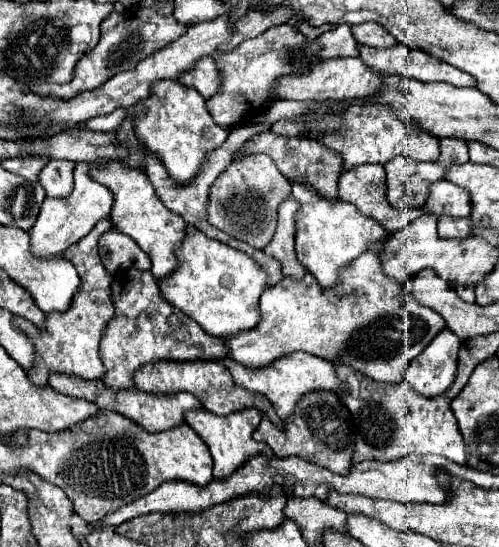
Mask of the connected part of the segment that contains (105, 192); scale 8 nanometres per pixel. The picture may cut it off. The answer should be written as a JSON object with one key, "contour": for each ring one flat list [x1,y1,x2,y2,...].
{"contour":[[78,162,76,170,74,170,74,192,64,200,46,198,42,202,40,214,34,222,34,226,28,230,30,242,32,242,32,254,36,254,36,258,52,258,56,254,62,254,68,246,72,246,80,238,84,238,98,220,110,216,112,192,106,186,94,182,88,176,88,170,90,170,90,164]]}

